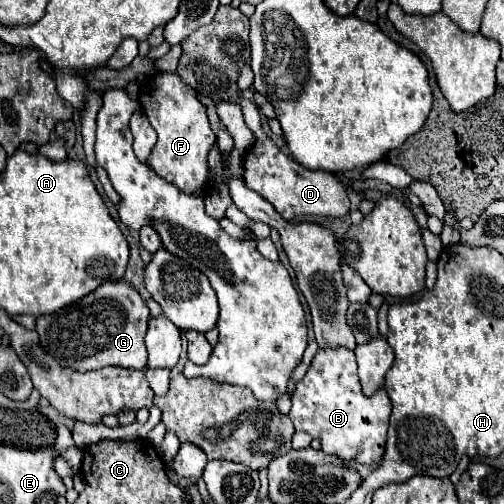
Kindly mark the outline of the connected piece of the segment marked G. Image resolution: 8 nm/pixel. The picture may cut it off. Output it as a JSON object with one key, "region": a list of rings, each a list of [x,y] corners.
{"region":[[[120,279],[102,283],[86,297],[52,315],[38,317],[36,331],[40,335],[40,345],[64,367],[72,367],[76,371],[92,371],[108,365],[146,369],[148,355],[144,335],[148,329],[148,319],[150,311],[144,299],[130,283]]]}

